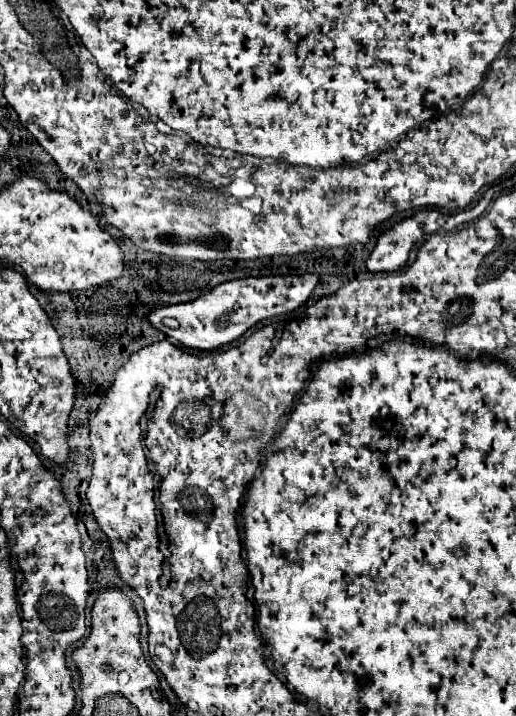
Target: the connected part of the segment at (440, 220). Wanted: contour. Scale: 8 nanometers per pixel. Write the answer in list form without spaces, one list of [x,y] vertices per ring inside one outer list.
[[[423,210],[411,218],[397,222],[379,236],[375,250],[367,260],[371,272],[395,272],[405,266],[415,242],[445,226],[445,214],[437,210]]]

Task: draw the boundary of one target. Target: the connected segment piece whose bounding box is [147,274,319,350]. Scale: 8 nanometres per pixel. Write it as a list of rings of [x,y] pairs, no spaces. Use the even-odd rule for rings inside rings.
[[[305,274],[305,276],[263,276],[263,278],[241,278],[223,282],[211,292],[199,296],[193,302],[175,304],[175,306],[161,306],[147,314],[149,324],[163,332],[165,336],[175,338],[185,348],[195,350],[213,350],[223,344],[229,344],[243,336],[251,326],[255,326],[261,320],[273,318],[292,312],[302,306],[313,288],[317,286],[319,276],[317,274]],[[177,320],[175,328],[169,328],[165,322]]]

